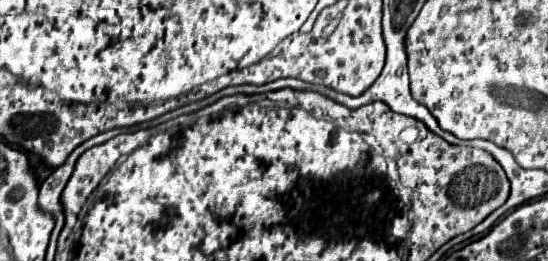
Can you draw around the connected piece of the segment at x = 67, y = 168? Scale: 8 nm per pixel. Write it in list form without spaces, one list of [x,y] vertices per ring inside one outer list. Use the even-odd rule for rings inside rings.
[[[91,140],[83,142],[81,146],[77,146],[69,156],[67,156],[67,162],[63,162],[63,166],[57,166],[39,186],[39,198],[37,198],[37,208],[45,214],[51,214],[55,216],[57,222],[63,222],[63,214],[61,214],[61,206],[59,206],[59,196],[73,172],[73,166],[75,166],[75,160],[87,150],[91,148]]]

